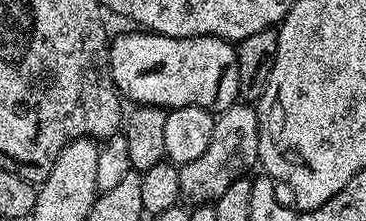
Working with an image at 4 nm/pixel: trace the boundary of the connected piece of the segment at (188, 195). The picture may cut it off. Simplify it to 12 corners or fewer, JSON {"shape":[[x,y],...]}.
{"shape":[[256,106],[214,118],[203,157],[179,170],[181,199],[209,205],[257,167]]}

